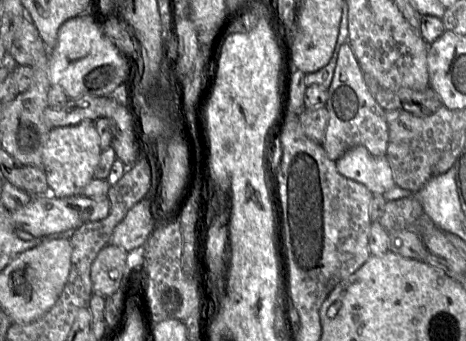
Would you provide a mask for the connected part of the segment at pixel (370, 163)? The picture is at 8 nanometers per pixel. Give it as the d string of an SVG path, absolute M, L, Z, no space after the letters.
M364 146L348 150L336 167L341 175L365 185L374 195L383 195L396 185L387 157L374 156Z

